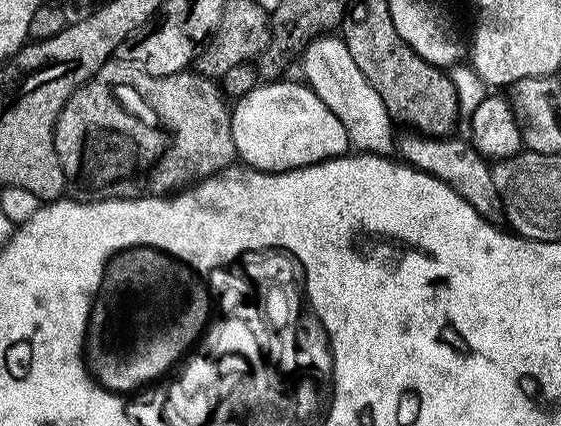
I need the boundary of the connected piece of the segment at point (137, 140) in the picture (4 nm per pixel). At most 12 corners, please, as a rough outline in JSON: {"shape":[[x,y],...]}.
{"shape":[[106,61],[55,150],[92,198],[162,197],[236,164],[197,71]]}

